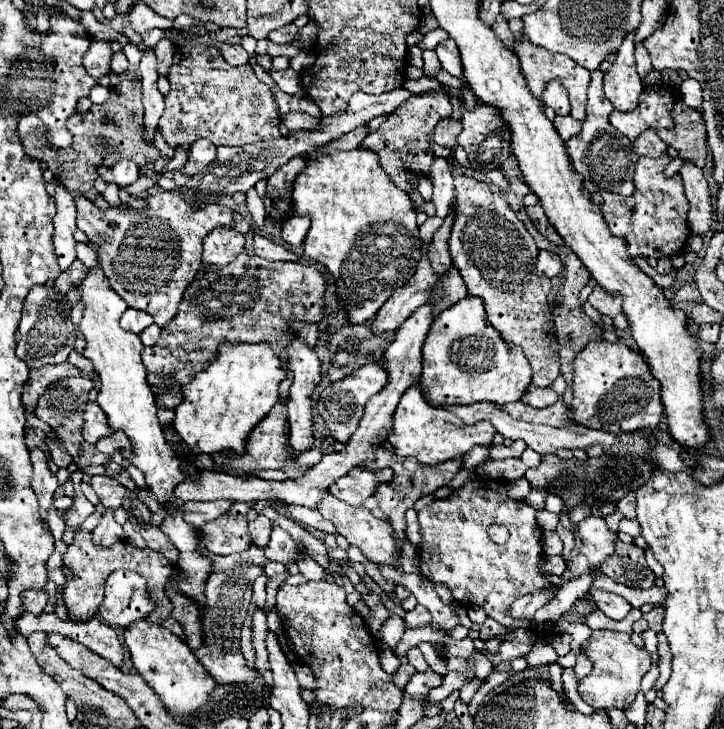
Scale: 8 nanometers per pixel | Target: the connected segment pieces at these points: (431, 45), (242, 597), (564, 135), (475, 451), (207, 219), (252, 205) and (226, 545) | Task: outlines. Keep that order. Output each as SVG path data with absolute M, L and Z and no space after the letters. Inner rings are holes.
M439 27L436 30L430 31L427 34L425 34L424 38L421 40L418 46L423 50L434 50L440 42L442 42L448 37L448 33Z
M248 566L246 570L218 570L212 572L208 582L206 582L206 604L204 604L204 616L202 616L202 632L204 632L204 642L198 650L194 650L196 658L200 664L208 670L208 674L220 684L248 684L260 678L262 674L248 666L246 658L242 656L240 648L240 632L244 626L244 620L248 618L248 608L252 600L252 582L260 574L258 566Z
M568 114L568 116L556 116L556 118L554 118L554 126L556 126L556 132L560 134L560 138L566 142L566 140L570 140L572 136L576 136L576 134L580 132L582 122L574 120L574 118Z
M476 446L476 448L472 448L472 452L466 452L464 454L464 468L474 470L482 462L486 462L490 456L490 448L492 446Z
M172 192L148 196L148 208L144 210L100 210L82 194L74 196L74 202L78 208L78 228L88 234L90 242L102 248L98 260L112 288L128 306L148 312L158 326L168 324L176 316L182 294L198 272L204 236L212 228L234 224L230 208L220 204L206 204L206 208L198 208ZM130 224L132 238L128 236Z
M255 187L251 188L247 193L247 207L252 215L256 228L262 229L265 224L265 207L262 199L258 196Z
M220 516L220 518L204 524L202 526L202 530L206 534L204 546L212 554L218 554L218 556L230 556L230 554L248 550L252 540L250 540L246 524L248 522L244 516L236 516L236 518Z

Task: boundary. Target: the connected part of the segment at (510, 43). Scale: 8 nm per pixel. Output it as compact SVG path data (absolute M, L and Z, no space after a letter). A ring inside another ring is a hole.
M498 16L498 20L494 22L492 30L494 30L494 34L504 42L504 46L506 46L508 50L514 48L514 36L512 36L512 32L510 32L510 28L508 28L508 20L506 20L506 18Z

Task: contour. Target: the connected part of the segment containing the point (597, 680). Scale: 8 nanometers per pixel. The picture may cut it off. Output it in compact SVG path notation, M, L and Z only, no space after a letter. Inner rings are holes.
M592 632L592 636L580 646L582 654L592 662L592 672L580 680L578 692L592 708L620 708L626 710L640 692L640 680L652 664L652 656L632 644L624 632Z

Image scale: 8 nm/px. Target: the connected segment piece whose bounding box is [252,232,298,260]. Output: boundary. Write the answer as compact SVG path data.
M254 232L254 238L252 240L254 240L252 246L254 246L254 254L256 256L262 256L266 260L298 260L298 256L292 250L288 250L284 246L278 246L278 244L274 244L270 240L266 240L258 232Z

